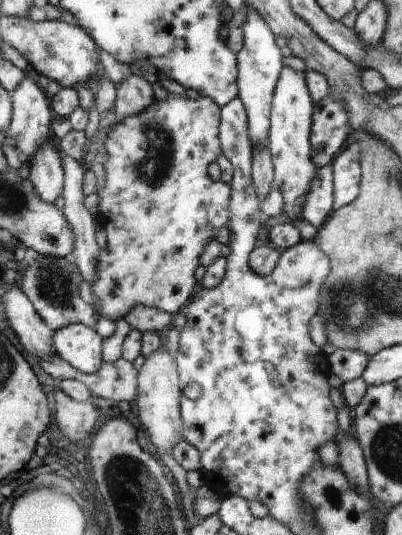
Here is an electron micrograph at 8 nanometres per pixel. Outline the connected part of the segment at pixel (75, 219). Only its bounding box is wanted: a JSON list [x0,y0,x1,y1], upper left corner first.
[62,152,101,286]

